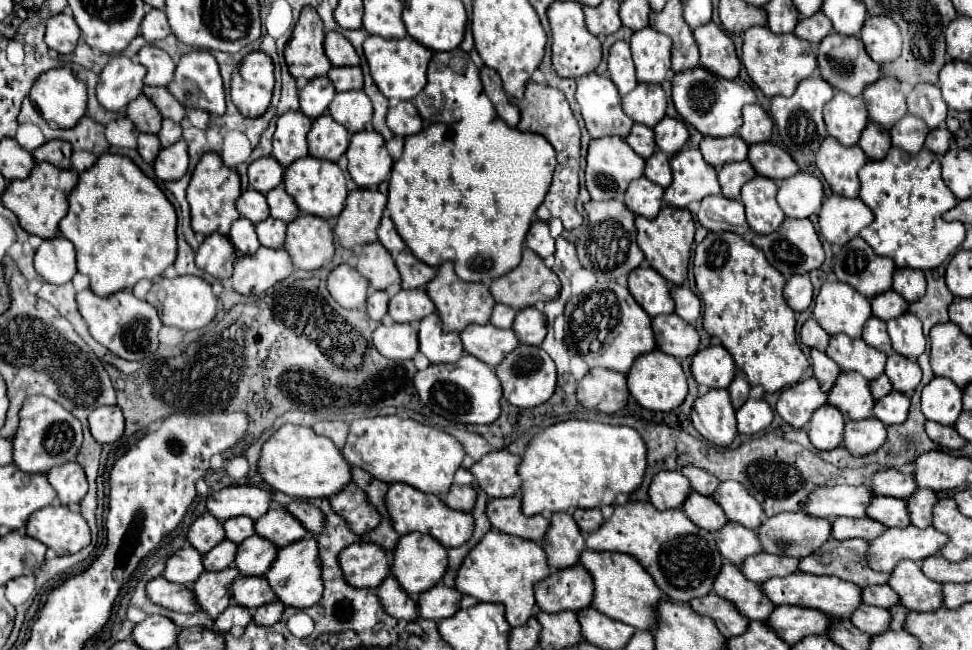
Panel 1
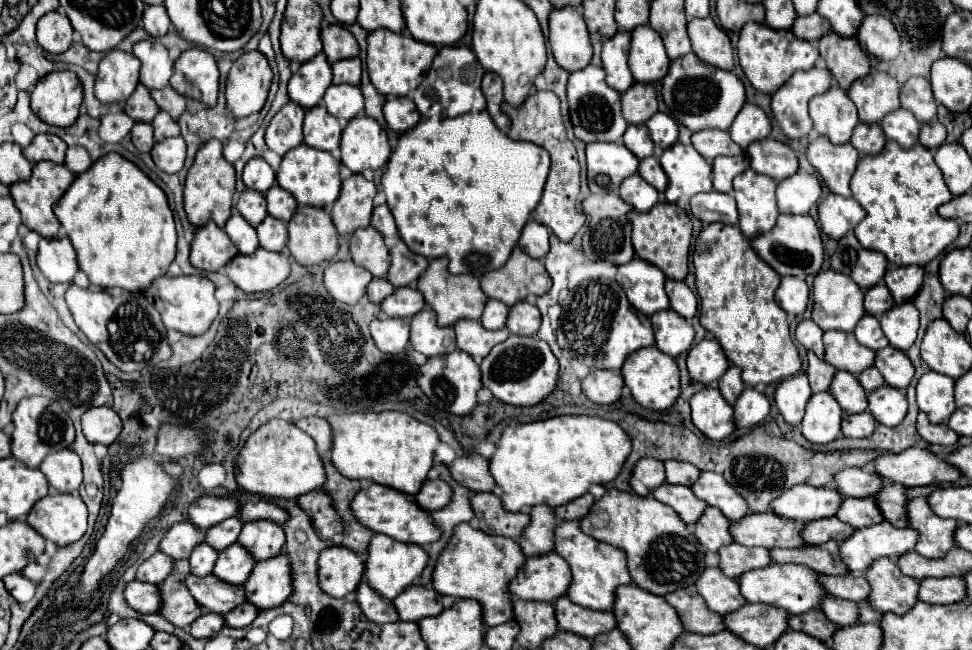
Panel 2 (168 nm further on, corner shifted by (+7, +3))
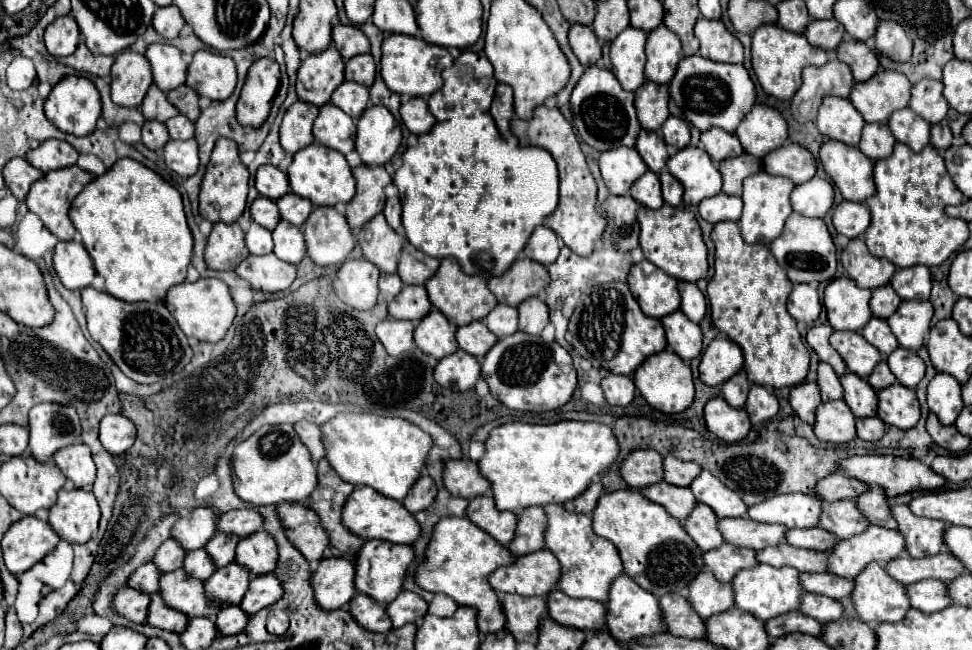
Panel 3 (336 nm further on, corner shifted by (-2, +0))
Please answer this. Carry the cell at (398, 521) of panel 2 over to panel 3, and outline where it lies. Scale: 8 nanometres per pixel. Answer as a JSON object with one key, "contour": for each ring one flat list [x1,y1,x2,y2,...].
{"contour":[[356,487,354,493,348,497,344,511,342,511,342,523,356,533,360,539,382,539,390,543,406,543,412,545,420,537,420,523,414,519,414,515,400,503,390,497,380,495,372,487]]}

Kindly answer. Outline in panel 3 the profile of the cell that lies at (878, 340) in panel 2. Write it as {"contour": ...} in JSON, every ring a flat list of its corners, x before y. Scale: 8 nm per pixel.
{"contour":[[872,317,872,319,866,323,866,327,862,329,862,337,864,337,868,343,872,343,878,351,882,351,884,357,898,347,898,341,896,341,896,337,892,335,886,319,880,319,880,317]]}

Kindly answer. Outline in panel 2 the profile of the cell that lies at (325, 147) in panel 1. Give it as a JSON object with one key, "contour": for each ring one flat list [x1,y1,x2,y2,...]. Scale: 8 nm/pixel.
{"contour":[[315,106,305,116,305,144,317,150,335,150,341,140,341,124,323,106]]}

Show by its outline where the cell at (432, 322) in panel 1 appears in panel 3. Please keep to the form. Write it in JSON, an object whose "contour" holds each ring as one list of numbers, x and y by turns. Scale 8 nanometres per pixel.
{"contour":[[432,309,416,327,414,341,426,353,436,359,444,359,458,349,456,325,452,325,438,309]]}

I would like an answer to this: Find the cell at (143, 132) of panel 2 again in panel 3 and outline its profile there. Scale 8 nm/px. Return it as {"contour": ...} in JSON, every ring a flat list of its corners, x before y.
{"contour":[[144,121,142,125,142,143,152,149,152,151,160,151,166,143,168,143,168,129,164,123,160,121]]}

